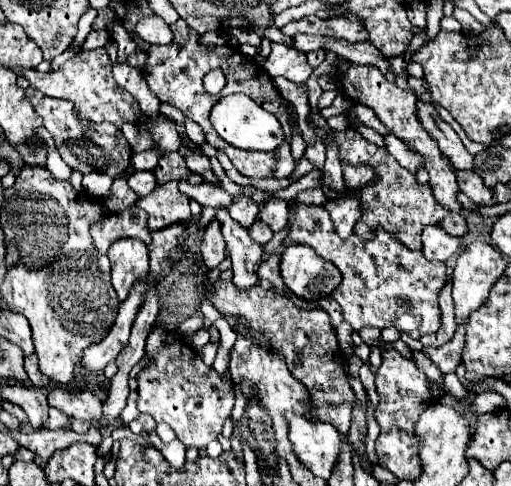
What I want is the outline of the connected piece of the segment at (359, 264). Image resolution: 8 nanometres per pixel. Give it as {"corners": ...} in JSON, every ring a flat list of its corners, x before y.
{"corners":[[297,204,289,214,289,222,291,240,311,246,321,258,333,262,341,270,343,280,333,292,333,298,341,306,345,322,349,322,353,330,363,326,393,326,415,340,439,330,437,298,445,286,445,262,429,262,419,250,407,250,407,246,395,242,395,238,385,230,375,230,373,240,363,240,357,234,341,240,323,206]]}

